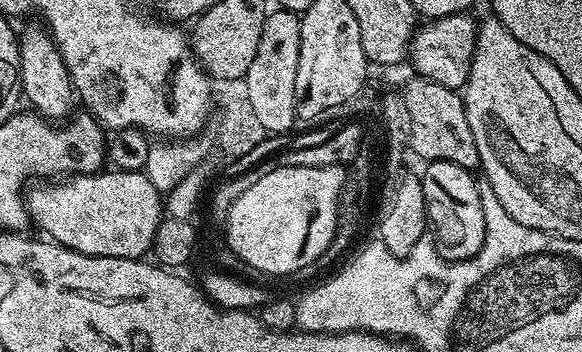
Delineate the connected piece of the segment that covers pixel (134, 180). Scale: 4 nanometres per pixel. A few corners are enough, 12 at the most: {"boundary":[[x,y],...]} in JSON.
{"boundary":[[145,171],[70,174],[26,207],[55,244],[136,260],[164,200]]}

